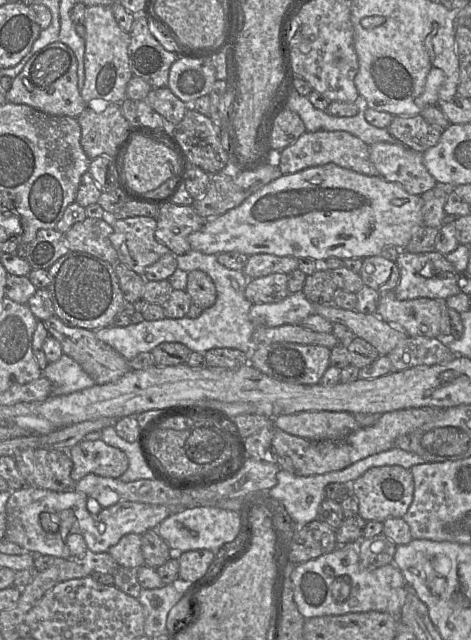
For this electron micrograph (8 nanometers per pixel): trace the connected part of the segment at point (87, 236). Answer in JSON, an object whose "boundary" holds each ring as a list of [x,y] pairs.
{"boundary":[[[105,216],[87,217],[75,223],[64,235],[70,251],[85,252],[114,265],[119,260],[109,238],[112,233],[111,218]]]}

